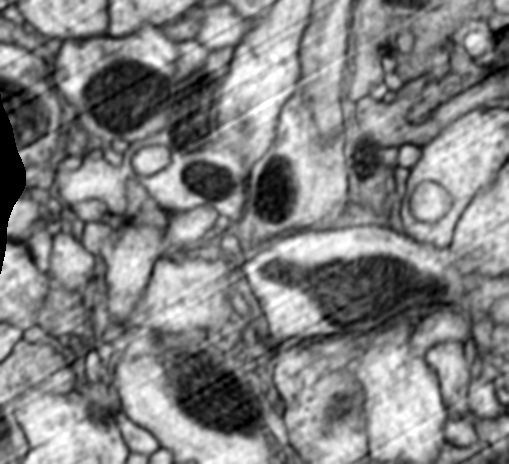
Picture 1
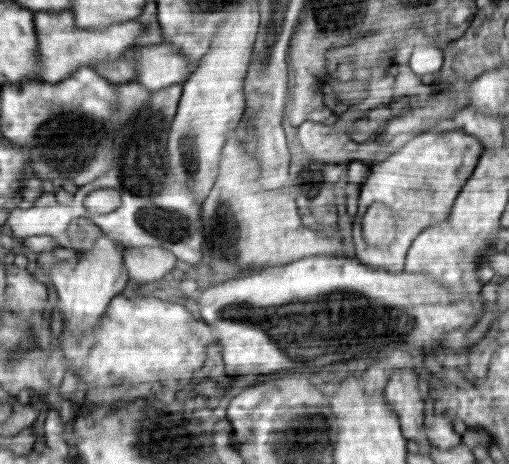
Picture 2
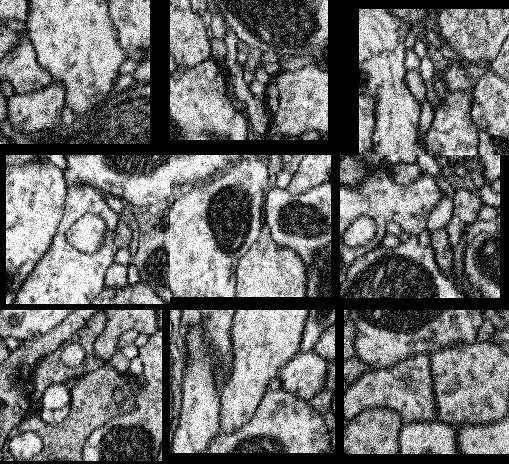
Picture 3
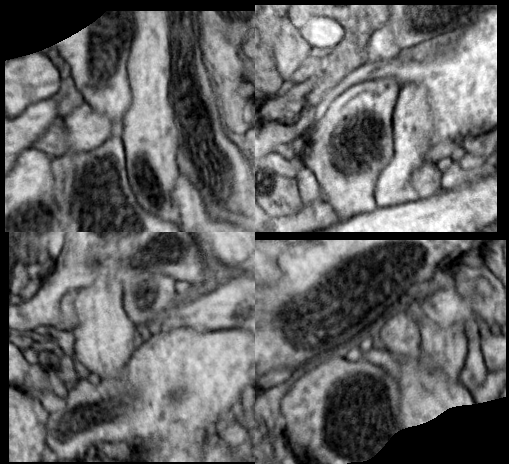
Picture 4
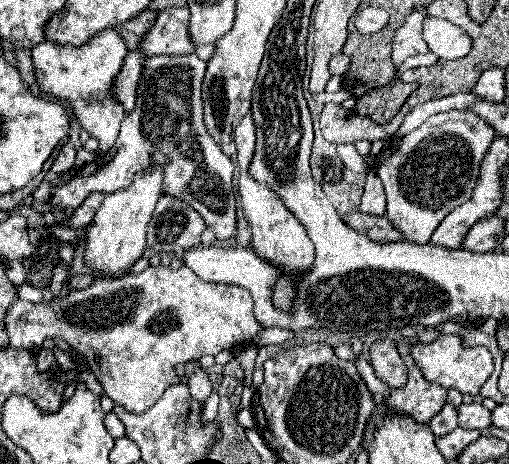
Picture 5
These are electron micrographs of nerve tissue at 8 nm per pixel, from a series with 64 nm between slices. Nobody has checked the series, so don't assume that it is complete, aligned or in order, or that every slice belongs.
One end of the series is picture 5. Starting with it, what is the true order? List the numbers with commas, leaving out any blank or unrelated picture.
5, 4, 2, 1, 3

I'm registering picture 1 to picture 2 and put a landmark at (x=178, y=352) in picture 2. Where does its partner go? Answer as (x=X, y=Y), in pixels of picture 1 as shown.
(x=223, y=310)

